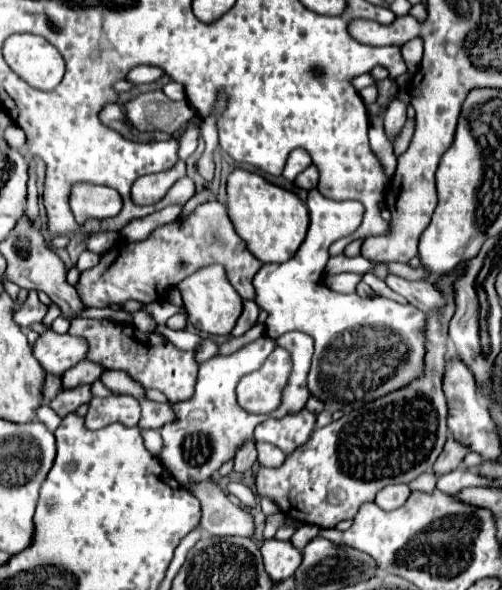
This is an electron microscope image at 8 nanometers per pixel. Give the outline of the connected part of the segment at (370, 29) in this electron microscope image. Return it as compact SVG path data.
M355 19L347 25L347 31L353 39L367 45L403 45L409 39L399 39L397 19L391 25L381 25L367 19Z

